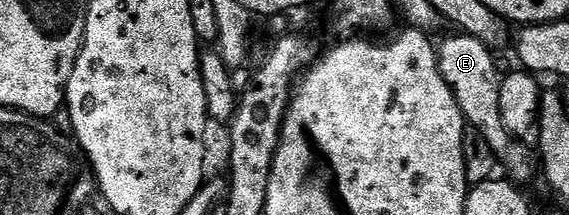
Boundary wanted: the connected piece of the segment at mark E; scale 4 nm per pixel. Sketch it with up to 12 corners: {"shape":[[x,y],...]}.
{"shape":[[451,33],[439,72],[466,126],[489,141],[506,174],[537,175],[533,151],[501,121],[492,48]]}

